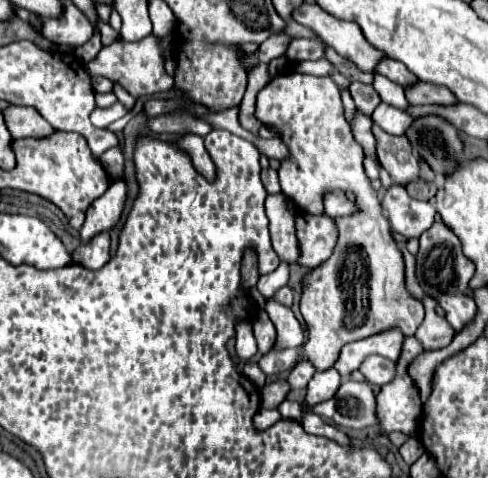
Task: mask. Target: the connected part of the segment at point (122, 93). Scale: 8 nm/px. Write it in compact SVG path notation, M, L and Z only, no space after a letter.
M113 83L113 92L116 95L117 99L125 106L127 109L131 110L135 103L136 99L133 98L126 90L124 90L118 83Z

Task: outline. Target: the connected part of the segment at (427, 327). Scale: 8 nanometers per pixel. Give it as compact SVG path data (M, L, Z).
M424 296L422 302L424 302L424 308L426 308L426 318L420 324L420 328L416 330L416 338L420 340L424 350L446 348L454 338L454 330L450 330L450 324L434 312L434 308L438 304L436 298Z

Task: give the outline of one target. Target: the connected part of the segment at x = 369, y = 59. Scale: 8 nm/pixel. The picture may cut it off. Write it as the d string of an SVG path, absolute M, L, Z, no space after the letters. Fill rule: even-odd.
M302 4L294 10L292 18L308 28L312 28L322 42L332 46L340 56L352 60L362 72L376 72L380 60L386 54L374 48L362 34L356 22L340 20L316 4Z

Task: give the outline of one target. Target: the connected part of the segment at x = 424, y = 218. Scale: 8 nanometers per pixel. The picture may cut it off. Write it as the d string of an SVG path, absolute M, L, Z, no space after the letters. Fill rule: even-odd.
M392 184L384 196L380 198L384 212L388 212L388 220L394 232L404 238L418 238L424 230L428 230L434 222L436 210L430 202L420 202L408 196L404 186Z

